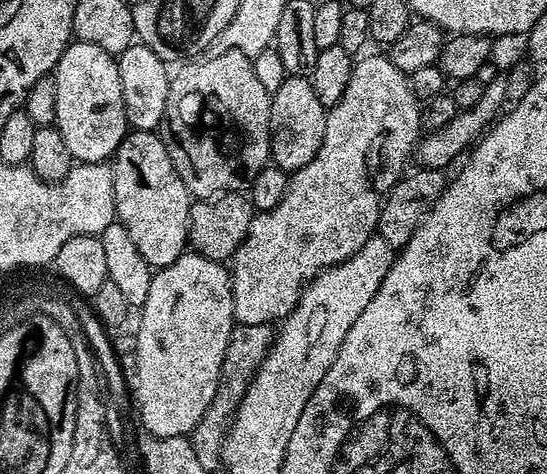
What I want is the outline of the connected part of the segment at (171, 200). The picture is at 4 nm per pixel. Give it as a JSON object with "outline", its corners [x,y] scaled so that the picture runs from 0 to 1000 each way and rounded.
{"outline":[[[236,274],[227,295],[216,306],[205,344],[205,363],[208,365],[212,458],[230,483],[230,492],[238,492],[252,534],[260,534],[260,542],[267,542],[267,551],[282,568],[325,551],[325,542],[338,536],[346,519],[344,460],[355,420],[344,409],[333,373],[325,373],[318,357],[318,340],[311,340],[311,323],[303,314],[298,291],[285,276]]]}

